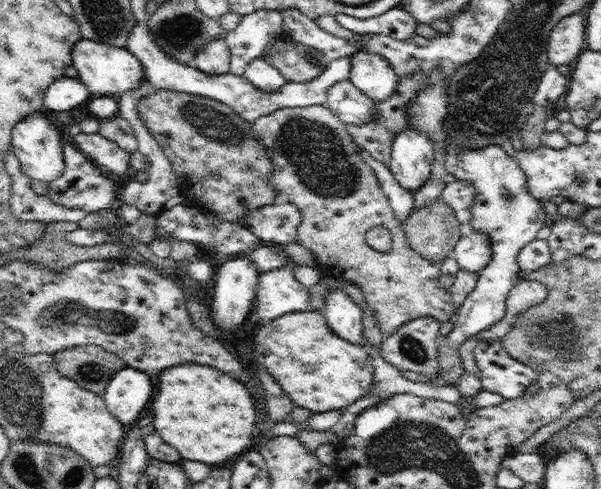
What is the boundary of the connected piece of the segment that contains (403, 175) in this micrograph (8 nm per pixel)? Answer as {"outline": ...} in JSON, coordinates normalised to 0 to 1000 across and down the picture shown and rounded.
{"outline":[[[679,256],[656,272],[649,350],[667,382],[689,397],[717,362],[722,313],[720,290]]]}

